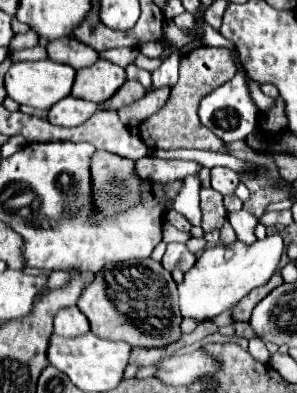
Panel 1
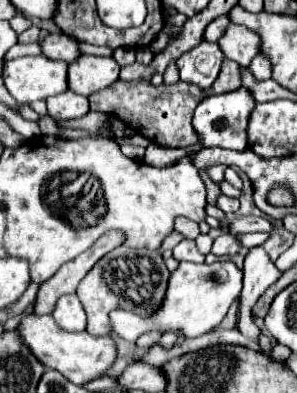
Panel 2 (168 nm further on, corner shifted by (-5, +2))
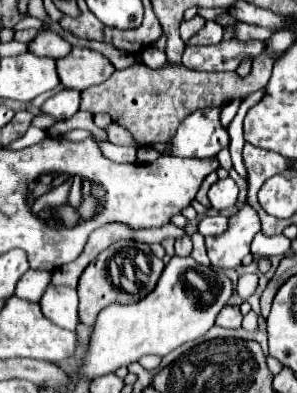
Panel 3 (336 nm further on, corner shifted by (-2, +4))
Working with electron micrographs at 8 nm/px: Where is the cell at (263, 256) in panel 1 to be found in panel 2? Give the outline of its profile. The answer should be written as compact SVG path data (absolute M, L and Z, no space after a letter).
M216 260L212 264L192 264L180 262L178 268L170 274L166 298L162 300L160 310L150 316L140 316L126 310L112 310L110 312L110 326L112 330L128 340L136 342L138 336L144 332L180 332L182 338L198 338L210 330L214 330L226 316L228 308L234 300L238 300L242 290L242 272L236 268L234 262Z

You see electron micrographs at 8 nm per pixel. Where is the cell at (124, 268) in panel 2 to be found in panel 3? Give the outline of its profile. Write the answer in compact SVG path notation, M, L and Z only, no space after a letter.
M121 240L111 244L103 254L99 254L87 270L81 274L77 292L79 292L79 320L85 326L93 326L97 320L97 314L107 304L131 304L137 300L143 300L147 294L153 292L161 272L163 272L163 260L157 258L147 244Z

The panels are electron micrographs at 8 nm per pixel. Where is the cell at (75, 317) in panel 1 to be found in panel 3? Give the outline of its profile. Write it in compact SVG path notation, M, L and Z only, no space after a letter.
M49 286L41 298L43 314L57 326L75 330L79 324L77 290L67 286Z

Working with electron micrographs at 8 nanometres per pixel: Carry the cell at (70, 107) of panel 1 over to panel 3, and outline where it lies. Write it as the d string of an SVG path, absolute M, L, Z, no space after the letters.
M61 90L49 100L45 100L41 112L53 116L55 120L69 120L79 110L79 104L81 104L81 94L77 90Z

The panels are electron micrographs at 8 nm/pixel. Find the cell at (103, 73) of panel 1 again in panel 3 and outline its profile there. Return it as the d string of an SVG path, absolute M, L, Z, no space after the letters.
M73 48L71 54L57 60L57 74L61 84L79 92L105 82L113 72L115 68L105 56L87 48Z

